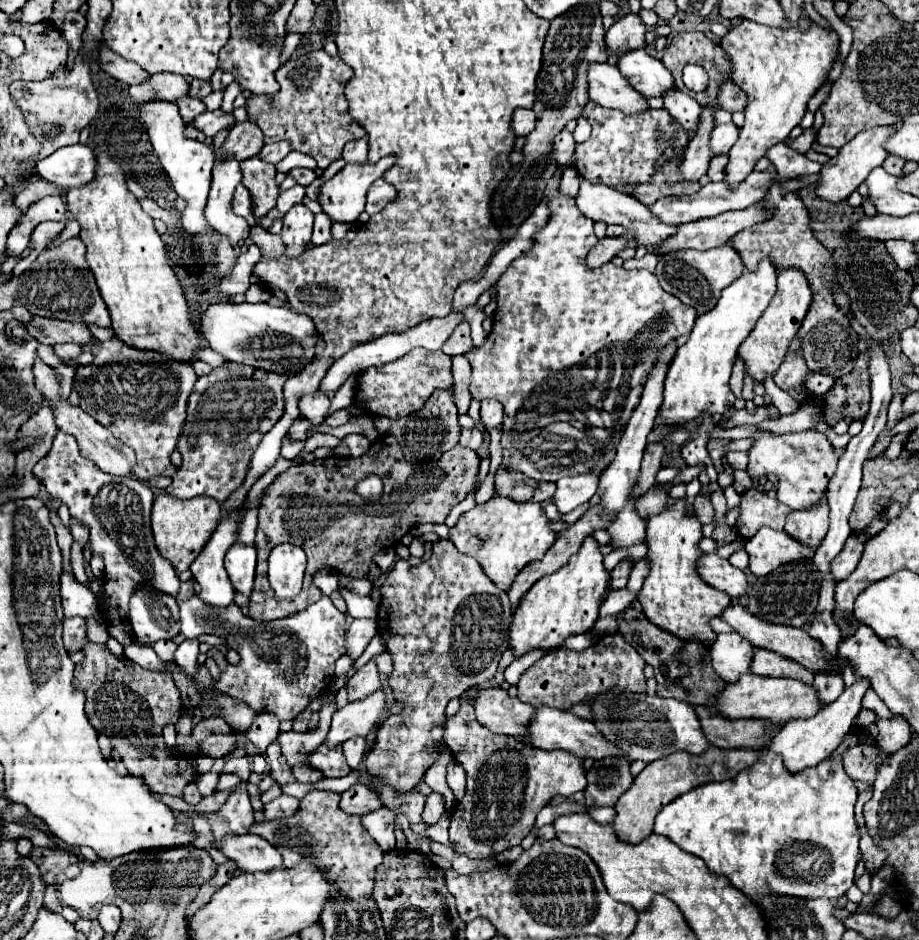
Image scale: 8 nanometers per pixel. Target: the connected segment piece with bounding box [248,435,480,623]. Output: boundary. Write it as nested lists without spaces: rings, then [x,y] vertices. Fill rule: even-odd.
[[[392,435],[378,437],[366,455],[354,459],[340,459],[336,455],[326,459],[316,459],[312,463],[292,465],[288,471],[280,473],[272,485],[266,489],[260,509],[258,509],[258,531],[256,531],[256,549],[258,549],[258,567],[256,567],[256,583],[250,595],[250,617],[254,621],[274,621],[282,619],[288,613],[304,609],[306,605],[318,601],[322,591],[312,583],[314,573],[322,567],[338,569],[344,575],[366,577],[360,573],[360,557],[372,559],[372,555],[380,549],[392,547],[398,541],[400,533],[408,533],[416,523],[444,523],[446,515],[454,505],[458,505],[468,491],[476,485],[478,475],[478,453],[456,445],[446,451],[440,461],[432,467],[420,469],[412,467],[400,449],[400,443]],[[370,473],[376,473],[384,481],[384,493],[374,501],[364,501],[356,497],[352,479],[362,479]],[[292,491],[292,499],[280,505],[280,493]],[[296,539],[304,539],[304,553],[308,557],[304,587],[294,603],[278,603],[268,585],[266,569],[268,555],[280,543],[296,543]]]

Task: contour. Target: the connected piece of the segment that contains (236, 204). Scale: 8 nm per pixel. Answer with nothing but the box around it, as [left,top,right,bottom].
[232,185,256,225]

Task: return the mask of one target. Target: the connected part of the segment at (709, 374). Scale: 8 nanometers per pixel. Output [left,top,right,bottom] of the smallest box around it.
[660,257,776,425]

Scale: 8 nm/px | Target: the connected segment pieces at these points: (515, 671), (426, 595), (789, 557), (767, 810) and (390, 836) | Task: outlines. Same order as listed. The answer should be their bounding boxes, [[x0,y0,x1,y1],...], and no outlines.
[[504,649,546,685],[366,539,512,795],[744,527,814,577],[654,749,860,901],[360,807,396,851]]

